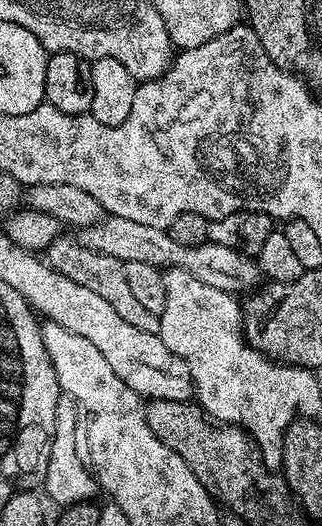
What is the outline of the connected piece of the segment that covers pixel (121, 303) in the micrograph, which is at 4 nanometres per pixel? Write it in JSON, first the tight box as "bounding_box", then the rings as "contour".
{"bounding_box":[46,237,160,333],"contour":[[[61,237],[54,240],[48,247],[46,262],[55,271],[62,273],[62,277],[70,277],[70,281],[78,281],[78,285],[90,289],[90,293],[98,293],[98,297],[104,298],[114,308],[114,313],[118,313],[118,317],[122,317],[122,321],[136,326],[137,329],[146,329],[146,333],[159,332],[160,317],[150,313],[150,309],[145,309],[134,297],[130,285],[126,282],[124,263],[118,257],[98,253],[80,242],[79,238],[67,239],[67,237]]]}

